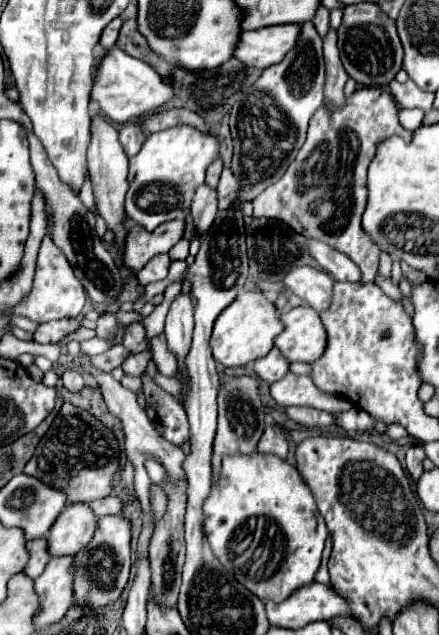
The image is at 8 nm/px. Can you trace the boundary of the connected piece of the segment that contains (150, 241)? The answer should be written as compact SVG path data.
M172 219L170 223L162 223L152 233L142 229L140 225L132 225L124 247L126 267L138 273L152 257L168 253L182 239L182 235L184 235L184 219Z

